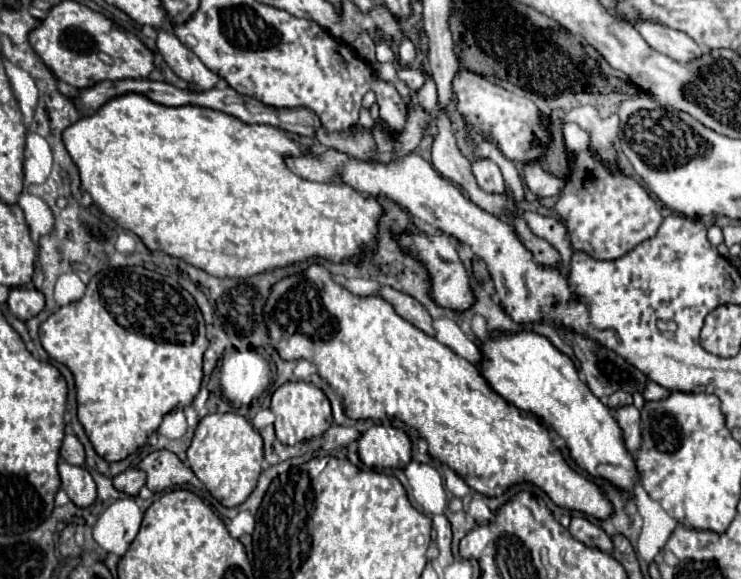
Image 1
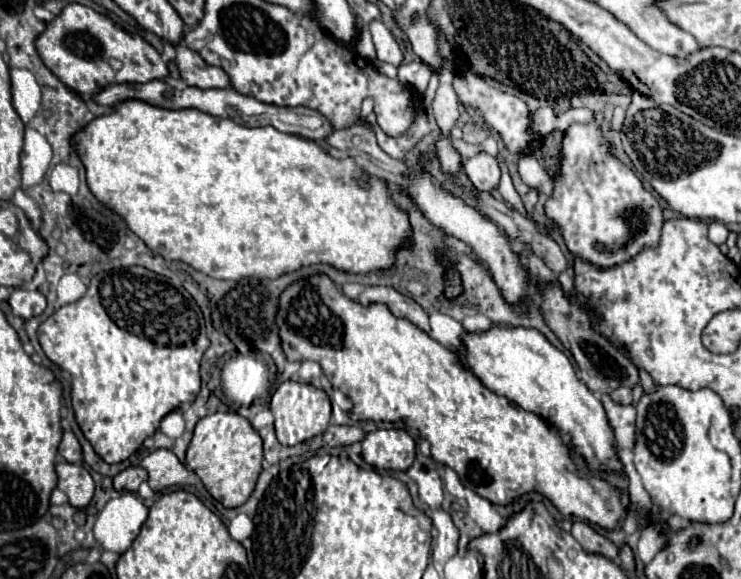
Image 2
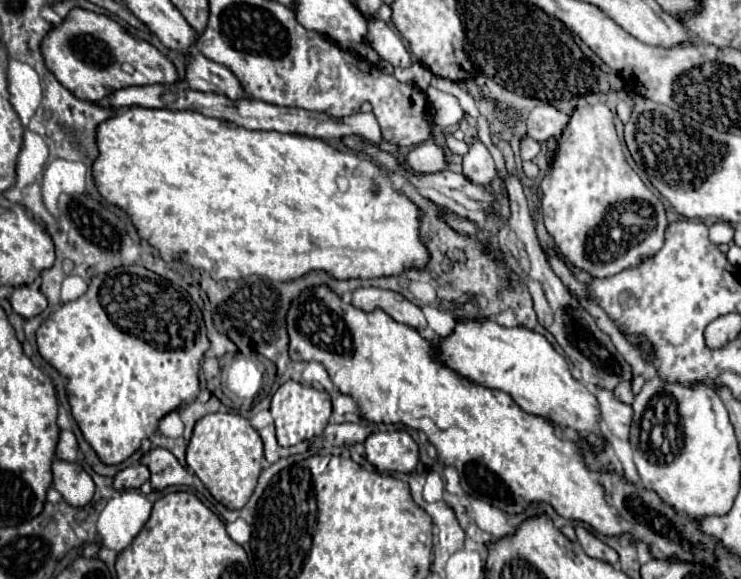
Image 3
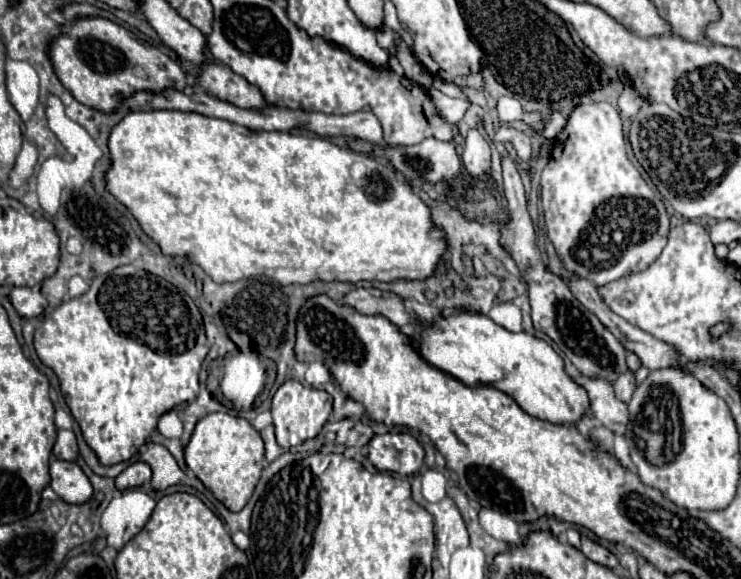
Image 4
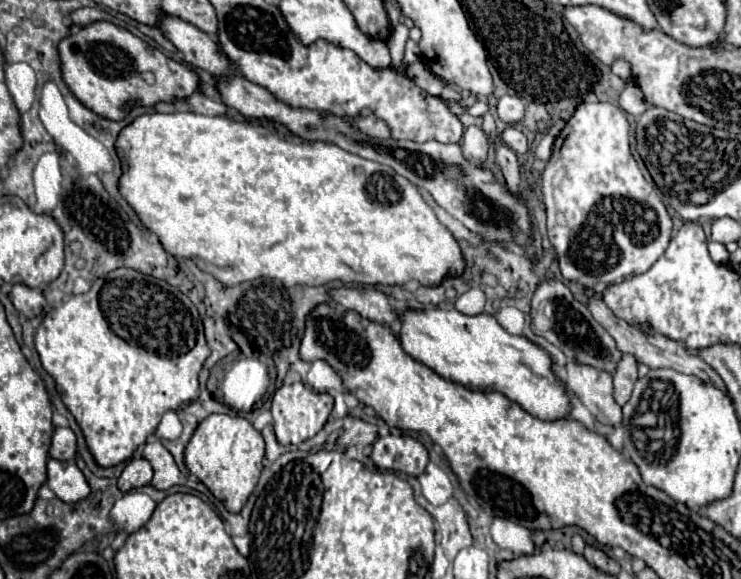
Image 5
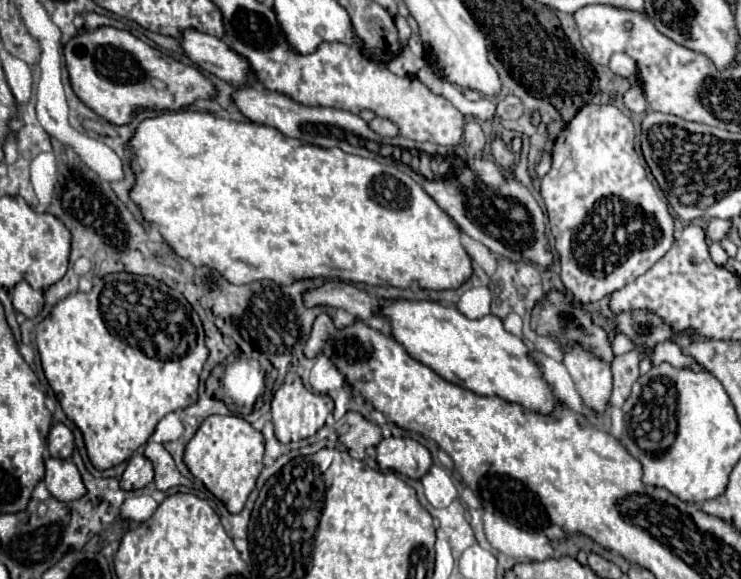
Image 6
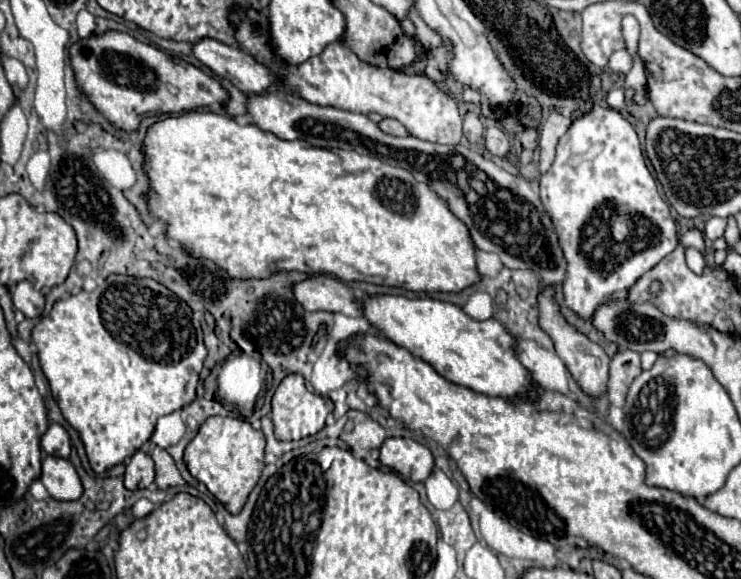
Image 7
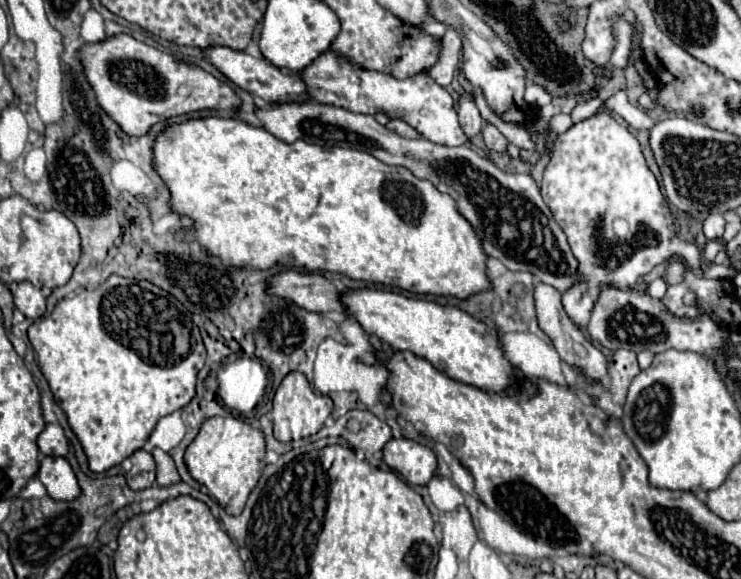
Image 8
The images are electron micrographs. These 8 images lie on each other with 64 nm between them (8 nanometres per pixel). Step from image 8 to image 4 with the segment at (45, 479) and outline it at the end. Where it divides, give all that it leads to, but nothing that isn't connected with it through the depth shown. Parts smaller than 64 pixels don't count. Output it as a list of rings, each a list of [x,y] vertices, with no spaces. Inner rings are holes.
[[[50,462],[50,488],[68,504],[82,504],[92,496],[92,484],[76,462]]]

